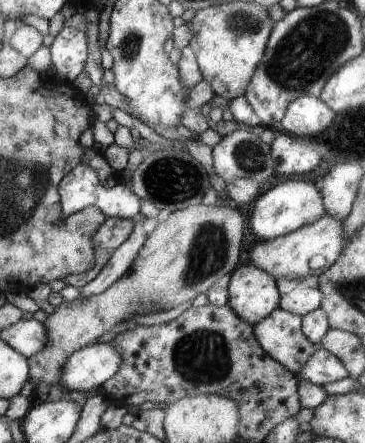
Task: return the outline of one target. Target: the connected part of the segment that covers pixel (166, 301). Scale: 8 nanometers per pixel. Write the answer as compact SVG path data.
M217 202L213 206L198 204L183 210L172 212L166 220L160 222L155 230L148 236L144 247L140 250L138 257L134 260L132 267L108 289L102 293L83 298L78 296L71 301L65 301L59 305L45 321L47 327L47 344L42 351L29 357L31 377L37 396L45 402L58 400L74 400L81 406L99 389L89 392L67 390L61 383L65 363L72 357L73 353L85 348L90 343L96 343L106 331L110 332L117 325L126 320L132 320L136 315L145 315L155 310L168 310L192 301L200 293L208 293L209 289L217 283L221 277L232 274L242 259L242 243L246 237L246 219L238 210L238 206L231 202Z

